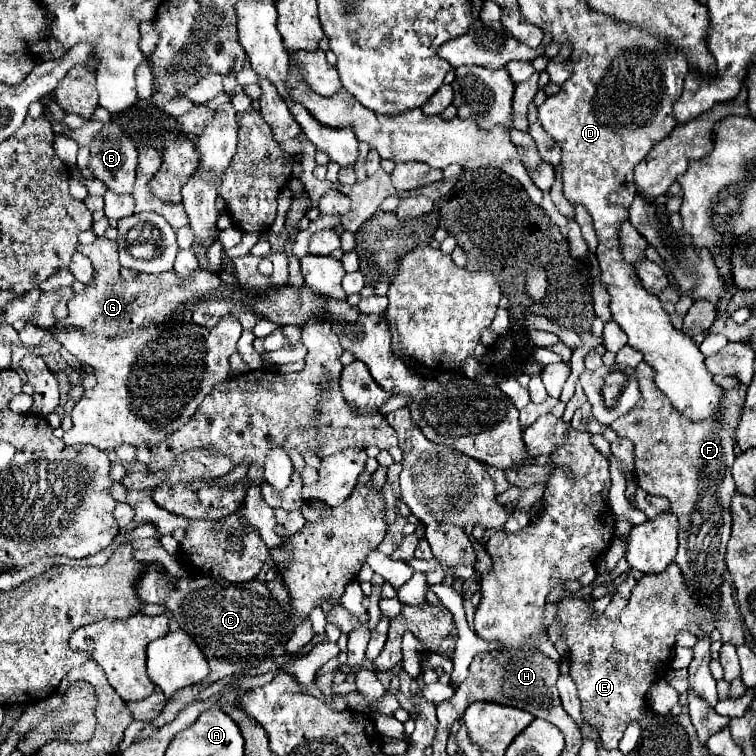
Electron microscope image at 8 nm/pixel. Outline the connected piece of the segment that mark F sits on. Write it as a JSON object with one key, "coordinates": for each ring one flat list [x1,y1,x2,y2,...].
{"coordinates":[[641,362,635,368,635,376,639,380,641,400,627,416,617,418,609,428,619,438,633,442,639,486,653,496,669,498,671,510,679,518,679,552,675,562,683,570,685,578,703,596,713,594,723,582,725,548,731,534,729,502,735,494,731,476,735,460,733,442,747,388,741,384,735,390,725,390,721,404,723,416,719,416,719,420,691,424,671,406,667,396,657,390,649,364]]}

